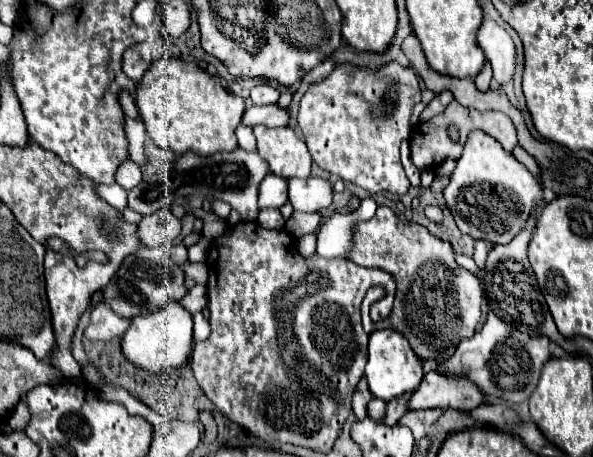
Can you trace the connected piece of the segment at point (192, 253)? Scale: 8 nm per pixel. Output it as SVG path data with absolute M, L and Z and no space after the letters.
M200 238L194 246L188 248L188 258L192 258L192 262L204 262L208 248L210 248L210 242L206 238Z

